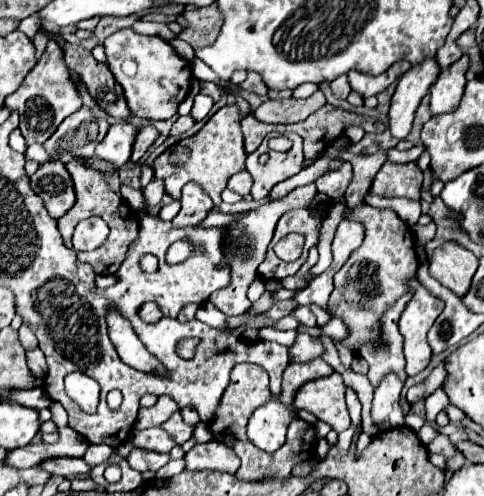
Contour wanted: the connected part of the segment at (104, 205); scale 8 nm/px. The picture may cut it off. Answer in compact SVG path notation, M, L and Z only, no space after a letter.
M80 161L66 163L66 169L72 175L72 181L74 181L76 203L72 205L72 209L64 217L58 219L58 229L60 229L62 237L64 237L64 245L68 249L72 249L72 233L74 233L74 227L76 227L76 223L80 219L90 217L90 215L100 215L110 225L110 237L106 239L106 243L102 247L98 247L94 251L86 251L86 253L78 251L76 257L78 257L78 261L92 265L92 269L98 275L112 275L112 273L116 273L118 265L122 263L128 245L138 237L138 219L136 219L134 211L130 209L130 205L110 189L110 185L102 179L102 175L98 171L92 171L92 169L84 167Z

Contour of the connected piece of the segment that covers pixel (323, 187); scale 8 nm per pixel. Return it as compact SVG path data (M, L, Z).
M344 162L337 170L327 172L316 181L317 191L327 194L332 200L344 197L345 190L349 185L349 178L353 176L351 163Z

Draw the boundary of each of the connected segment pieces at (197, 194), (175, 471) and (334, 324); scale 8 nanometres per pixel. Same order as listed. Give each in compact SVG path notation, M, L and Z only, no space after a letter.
M188 183L182 189L182 209L172 219L174 227L188 227L198 225L206 219L206 215L212 209L212 199L204 193L204 189L196 183Z
M184 458L178 460L170 460L164 467L156 472L156 479L169 479L180 474L185 469Z
M330 319L326 325L322 325L322 327L318 327L324 335L328 335L328 337L334 337L334 339L344 339L346 337L346 325L340 321L340 319Z

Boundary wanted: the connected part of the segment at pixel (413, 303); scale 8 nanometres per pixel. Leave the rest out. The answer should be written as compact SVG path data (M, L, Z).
M418 281L410 283L414 297L406 305L406 311L400 317L400 333L404 335L404 355L406 355L406 373L416 375L428 367L432 349L426 341L426 333L444 309L444 301L430 295Z

